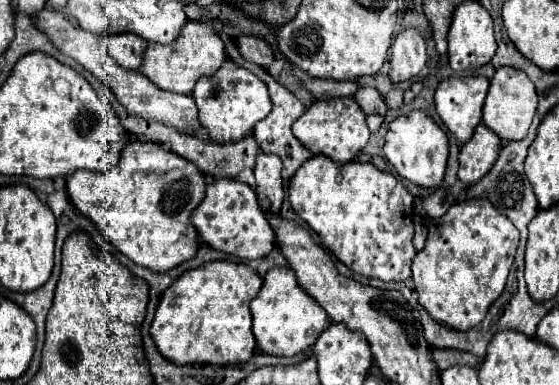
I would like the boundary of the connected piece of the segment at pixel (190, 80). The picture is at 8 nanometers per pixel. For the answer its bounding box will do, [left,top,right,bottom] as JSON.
[138,21,226,93]

